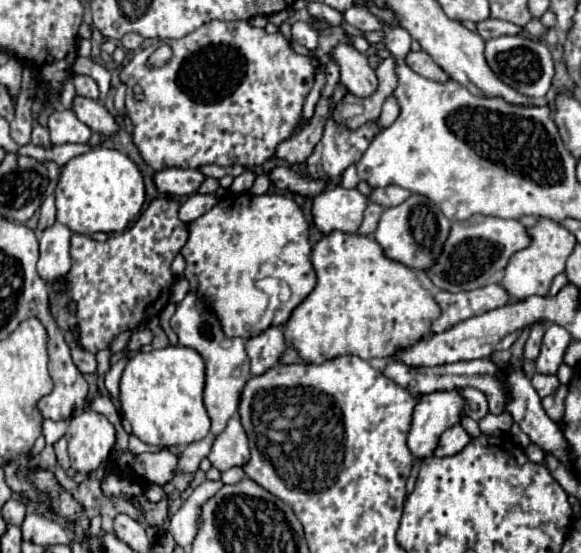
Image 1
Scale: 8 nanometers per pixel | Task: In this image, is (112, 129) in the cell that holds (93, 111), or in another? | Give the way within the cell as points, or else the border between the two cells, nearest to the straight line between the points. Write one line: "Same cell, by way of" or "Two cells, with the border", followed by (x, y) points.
Same cell, by way of (103, 119)

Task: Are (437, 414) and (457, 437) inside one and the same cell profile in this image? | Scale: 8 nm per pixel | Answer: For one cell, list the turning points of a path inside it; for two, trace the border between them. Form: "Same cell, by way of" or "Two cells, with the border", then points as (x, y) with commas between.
Two cells, with the border (434, 456), (435, 448), (438, 447), (442, 433), (460, 422)

